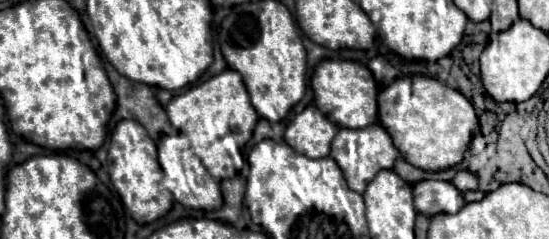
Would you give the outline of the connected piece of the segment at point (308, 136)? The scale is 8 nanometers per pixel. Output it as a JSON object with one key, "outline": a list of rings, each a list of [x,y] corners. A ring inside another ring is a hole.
{"outline":[[[309,104],[285,130],[285,142],[299,154],[309,158],[329,156],[331,140],[335,138],[339,126],[327,120],[319,108]]]}

